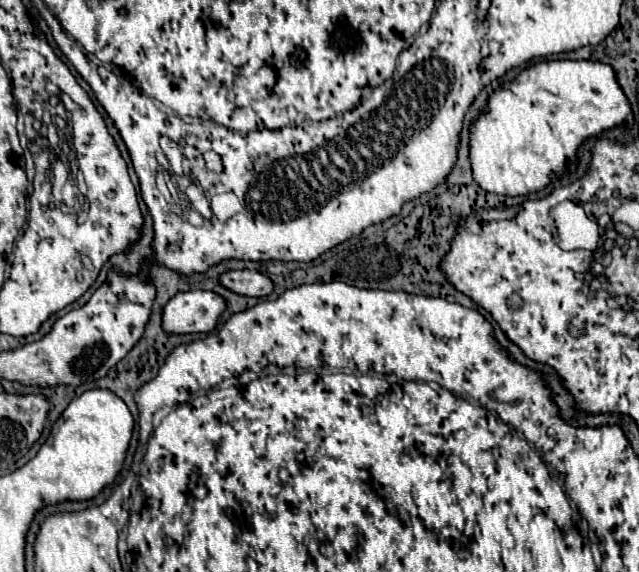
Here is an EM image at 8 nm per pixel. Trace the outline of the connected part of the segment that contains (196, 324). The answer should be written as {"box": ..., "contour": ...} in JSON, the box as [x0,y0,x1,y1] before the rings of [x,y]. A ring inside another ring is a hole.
{"box":[162,292,224,334],"contour":[[[180,292],[170,298],[162,310],[162,330],[166,334],[210,332],[216,326],[224,306],[224,298],[214,292]]]}

